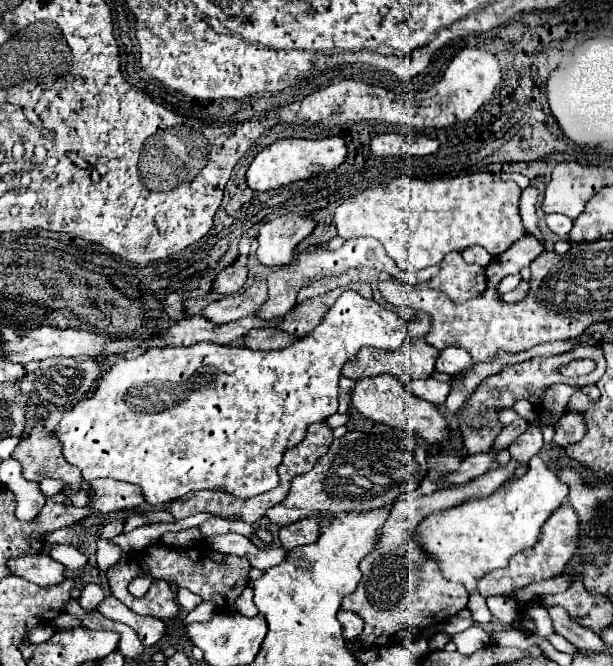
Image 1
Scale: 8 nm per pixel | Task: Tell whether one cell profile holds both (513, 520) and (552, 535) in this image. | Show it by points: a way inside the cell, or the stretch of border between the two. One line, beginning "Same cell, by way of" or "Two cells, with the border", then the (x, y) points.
Two cells, with the border (479, 592), (479, 581), (487, 573), (491, 573), (495, 569), (507, 567), (515, 555), (526, 553), (539, 544), (542, 528), (547, 519), (568, 502)

